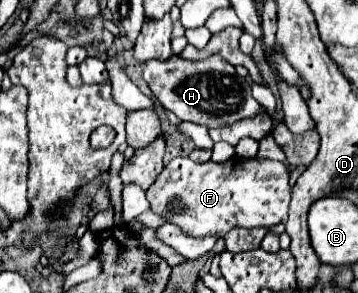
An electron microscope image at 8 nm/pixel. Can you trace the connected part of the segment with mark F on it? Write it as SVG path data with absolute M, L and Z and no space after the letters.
M233 156L227 162L195 164L191 158L173 158L147 190L151 210L177 224L187 236L225 238L233 228L267 228L285 220L291 200L289 172L279 160Z

